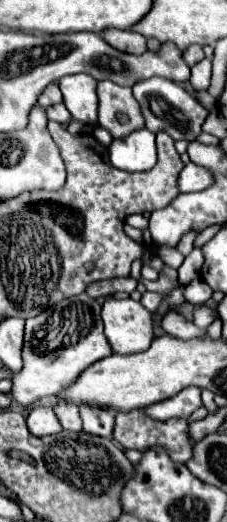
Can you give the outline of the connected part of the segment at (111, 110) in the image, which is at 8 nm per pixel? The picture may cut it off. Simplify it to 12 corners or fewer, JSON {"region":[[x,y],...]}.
{"region":[[98,82],[98,124],[114,138],[144,128],[132,88]]}

